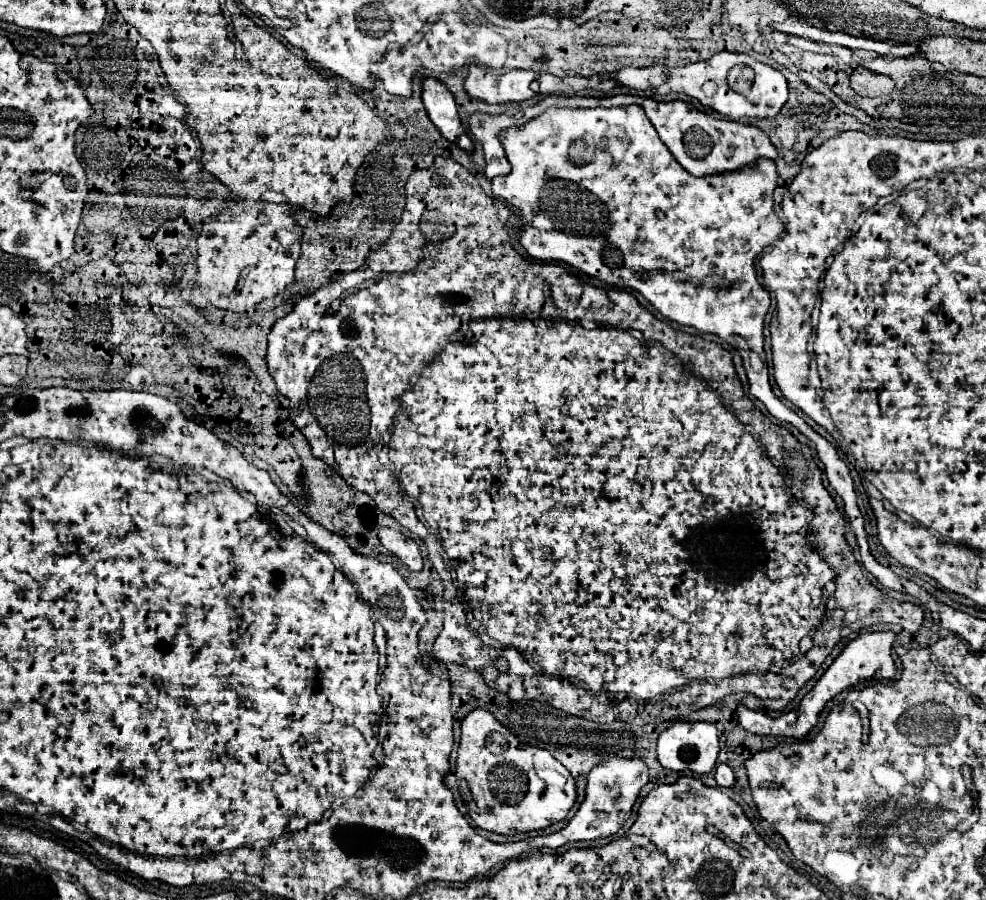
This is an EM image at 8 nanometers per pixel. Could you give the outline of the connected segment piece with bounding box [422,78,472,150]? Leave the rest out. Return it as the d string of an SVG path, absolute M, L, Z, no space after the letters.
M424 78L422 102L424 102L424 108L430 116L430 120L434 122L434 126L440 130L440 134L446 140L458 144L464 150L472 150L472 140L460 122L454 96L440 80Z

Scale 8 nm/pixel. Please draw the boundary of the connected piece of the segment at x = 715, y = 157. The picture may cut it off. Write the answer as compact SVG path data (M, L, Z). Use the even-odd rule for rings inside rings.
M546 96L542 102L528 106L528 120L532 116L542 114L550 106L570 106L570 108L612 108L612 106L626 106L626 104L640 104L646 110L646 116L654 124L660 140L668 146L672 156L694 176L708 176L708 174L720 174L738 170L742 166L754 164L760 156L776 160L776 148L768 140L768 136L752 126L742 122L728 122L728 120L716 120L706 112L696 110L690 102L672 100L672 102L658 102L654 98L644 96L604 96L604 98L592 98L592 96Z

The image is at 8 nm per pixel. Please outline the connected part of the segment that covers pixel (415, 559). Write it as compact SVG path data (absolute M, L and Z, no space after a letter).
M382 528L382 530L378 532L378 538L380 538L380 542L382 542L394 556L398 556L410 570L420 570L420 568L422 568L420 548L418 548L418 544L416 544L410 536L402 534L402 532L394 530L394 528Z

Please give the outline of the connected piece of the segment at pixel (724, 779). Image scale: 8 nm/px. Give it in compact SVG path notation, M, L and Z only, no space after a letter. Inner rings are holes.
M718 764L714 778L716 778L718 786L732 786L734 784L734 774L728 764Z

